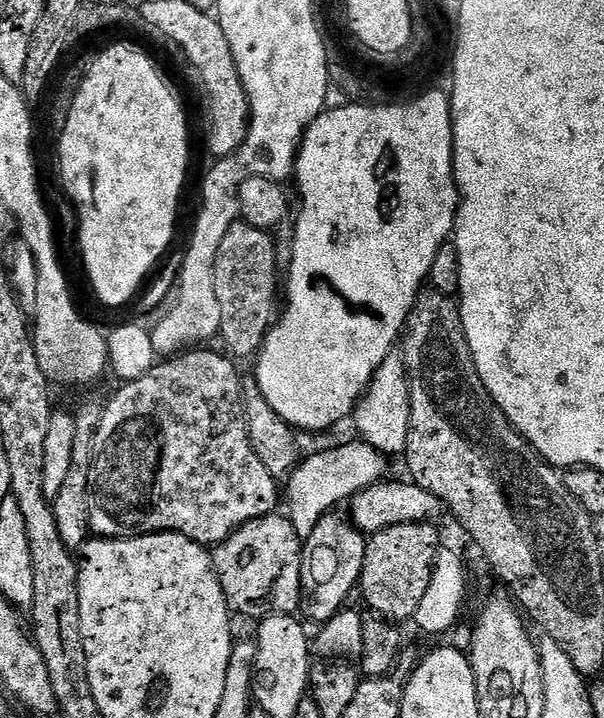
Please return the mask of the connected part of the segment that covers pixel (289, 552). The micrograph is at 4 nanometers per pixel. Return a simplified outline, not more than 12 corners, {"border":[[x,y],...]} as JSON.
{"border":[[284,514],[211,549],[229,613],[300,611],[302,537]]}

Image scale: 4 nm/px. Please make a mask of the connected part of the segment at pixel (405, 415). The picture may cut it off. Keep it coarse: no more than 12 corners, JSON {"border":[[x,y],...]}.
{"border":[[386,357],[356,404],[359,439],[389,458],[408,444],[410,394]]}

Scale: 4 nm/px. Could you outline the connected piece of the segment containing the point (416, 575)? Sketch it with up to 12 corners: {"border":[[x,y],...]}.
{"border":[[431,523],[367,537],[358,592],[411,621],[442,549]]}

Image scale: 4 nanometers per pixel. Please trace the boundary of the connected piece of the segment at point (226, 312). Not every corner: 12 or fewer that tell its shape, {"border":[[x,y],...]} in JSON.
{"border":[[238,222],[214,258],[219,339],[255,357],[274,323],[276,244]]}

